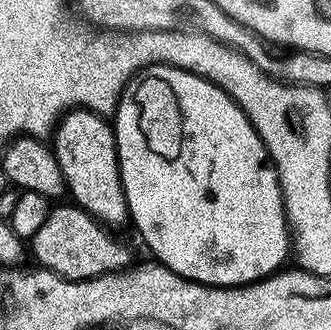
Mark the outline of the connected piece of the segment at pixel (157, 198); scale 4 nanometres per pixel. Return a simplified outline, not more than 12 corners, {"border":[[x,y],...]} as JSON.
{"border":[[150,65],[114,128],[159,264],[248,285],[289,260],[276,168],[222,87]]}

